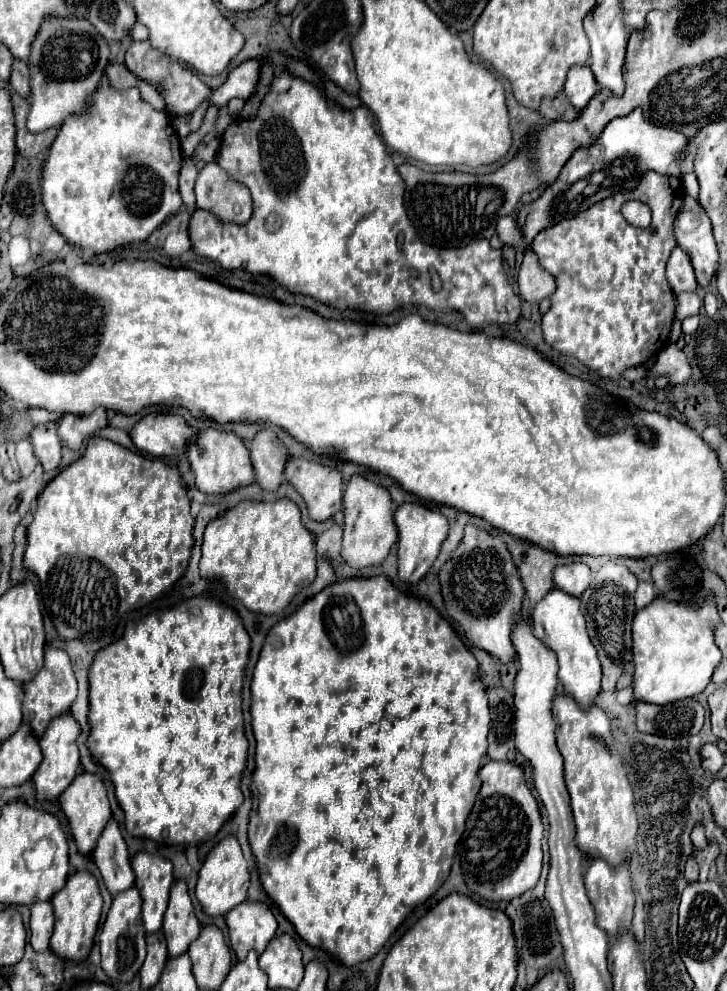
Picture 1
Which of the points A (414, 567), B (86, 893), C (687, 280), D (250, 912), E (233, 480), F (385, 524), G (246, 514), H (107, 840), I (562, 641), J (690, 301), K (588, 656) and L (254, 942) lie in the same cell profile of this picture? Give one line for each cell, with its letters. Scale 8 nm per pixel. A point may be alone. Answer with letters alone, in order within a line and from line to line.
A
B
C
D L
E
F
G
H
I K
J

